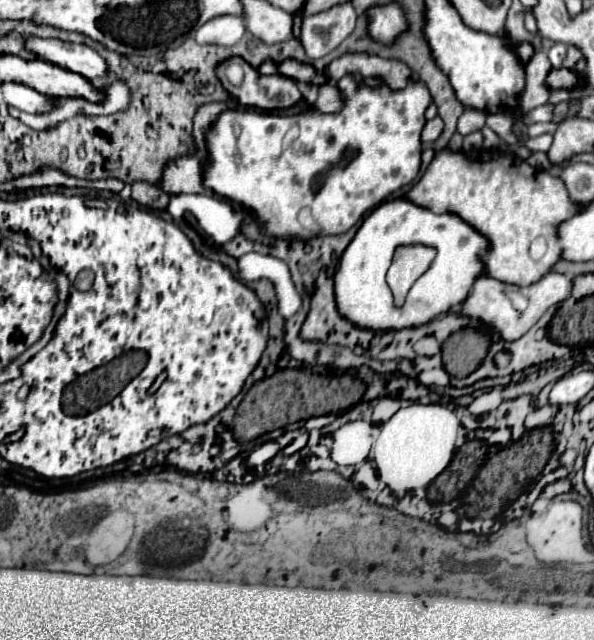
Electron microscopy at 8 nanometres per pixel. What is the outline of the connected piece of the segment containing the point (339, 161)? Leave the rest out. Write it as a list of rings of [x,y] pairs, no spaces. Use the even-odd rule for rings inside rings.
[[[351,74],[339,80],[339,90],[345,96],[345,108],[339,114],[305,112],[305,114],[295,114],[295,116],[279,116],[279,114],[267,114],[267,112],[237,112],[237,110],[223,112],[207,134],[209,160],[205,162],[205,182],[203,184],[207,188],[211,188],[217,196],[243,204],[243,208],[247,208],[253,214],[253,218],[257,218],[257,222],[269,236],[309,240],[311,236],[317,236],[317,234],[341,234],[341,232],[349,230],[351,226],[355,226],[365,216],[365,212],[373,210],[379,202],[383,202],[387,196],[391,196],[395,190],[399,190],[405,184],[411,184],[417,178],[417,172],[421,166],[421,150],[423,150],[421,130],[425,126],[425,110],[431,104],[431,94],[423,82],[413,84],[411,80],[409,80],[407,88],[403,88],[399,92],[389,90],[387,84],[379,86],[379,88],[369,88],[369,86],[359,88]]]

